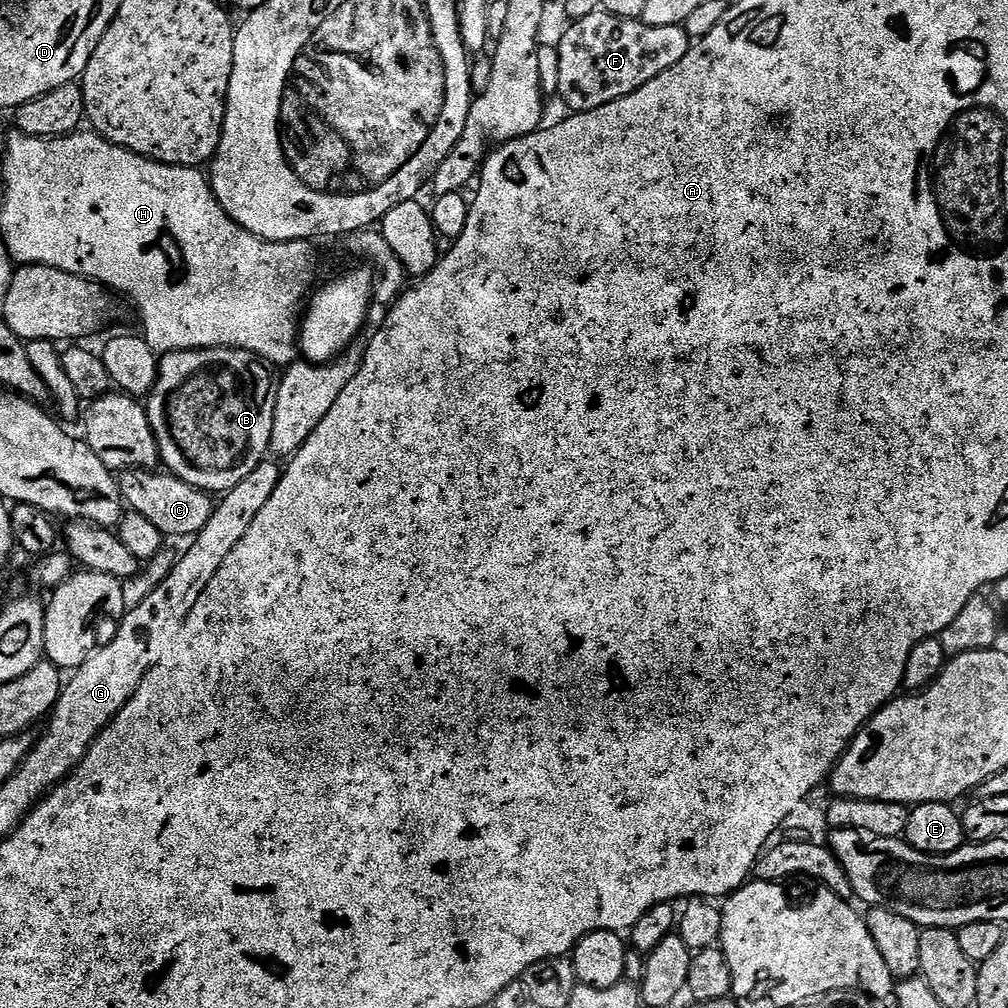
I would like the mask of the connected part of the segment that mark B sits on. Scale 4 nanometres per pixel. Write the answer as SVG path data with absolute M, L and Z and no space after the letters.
M191 348L185 352L165 352L159 357L159 362L160 369L156 375L156 381L152 391L146 397L146 411L152 433L156 439L156 445L160 451L160 464L182 482L195 488L201 488L206 493L223 494L229 492L234 486L238 486L238 482L242 482L242 478L246 478L246 474L250 474L250 470L254 470L269 455L270 430L274 430L277 386L274 376L272 380L273 369L253 352L238 350L237 348Z

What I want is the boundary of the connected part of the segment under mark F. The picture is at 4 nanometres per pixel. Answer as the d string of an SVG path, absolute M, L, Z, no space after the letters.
M603 10L571 21L567 26L564 37L558 41L560 57L556 92L573 113L598 110L598 106L606 106L618 98L626 98L626 94L634 94L634 90L646 86L646 82L658 78L658 74L670 70L670 66L678 66L678 62L686 58L690 47L690 37L683 26L650 26L641 19L618 18Z

